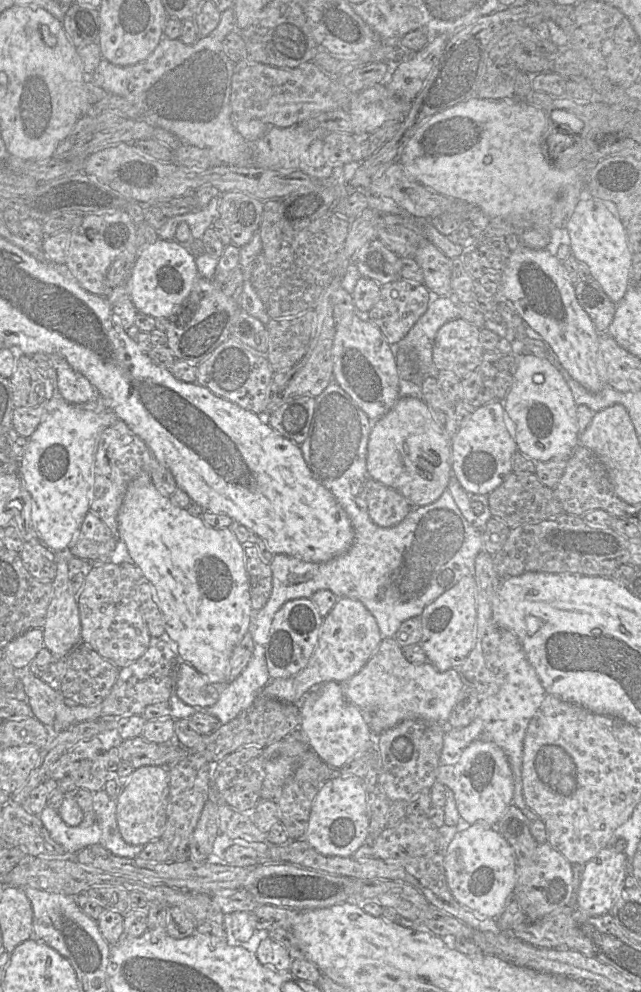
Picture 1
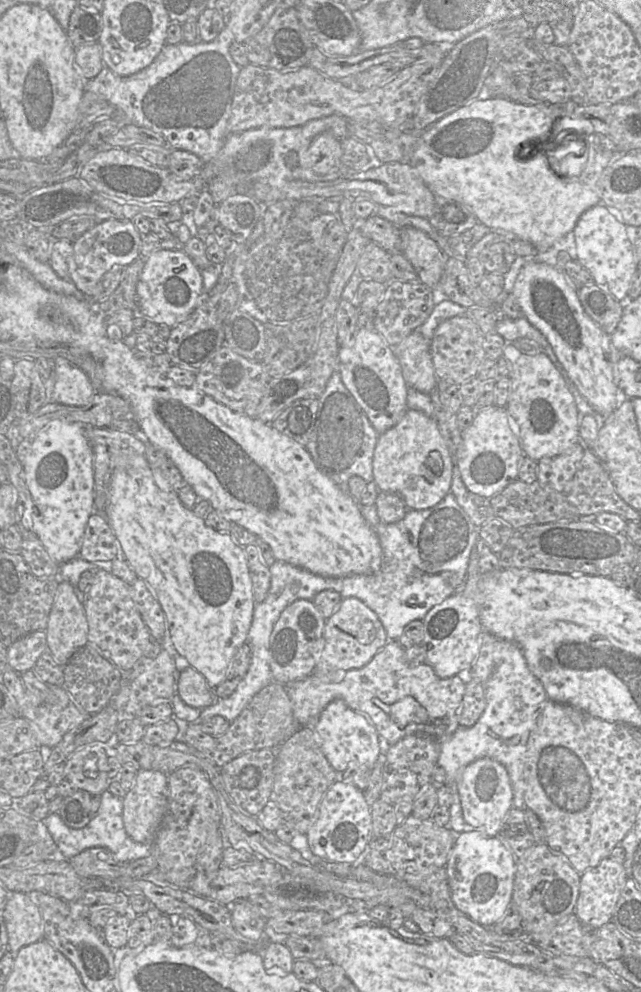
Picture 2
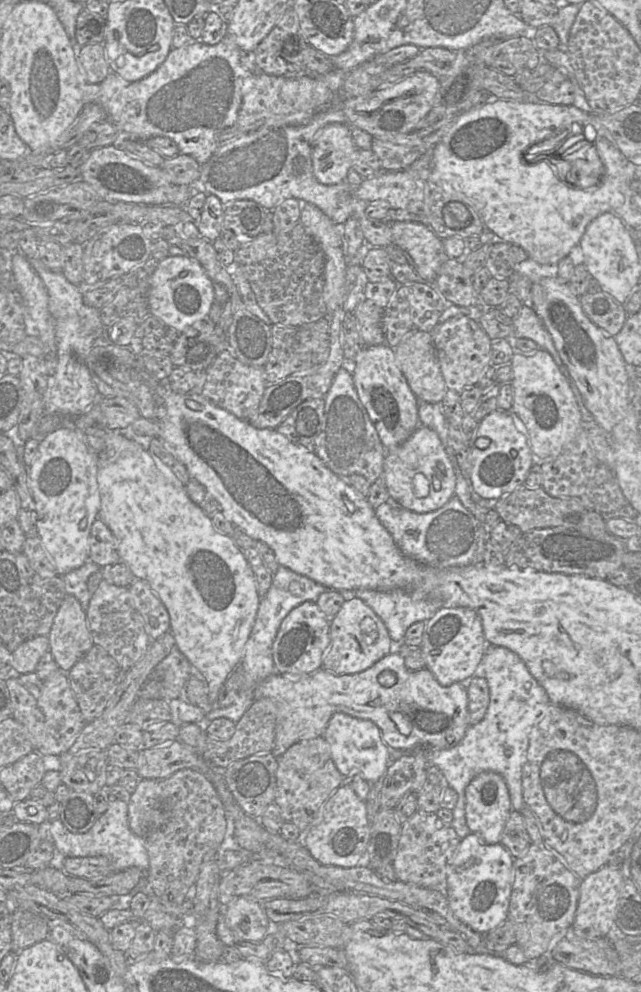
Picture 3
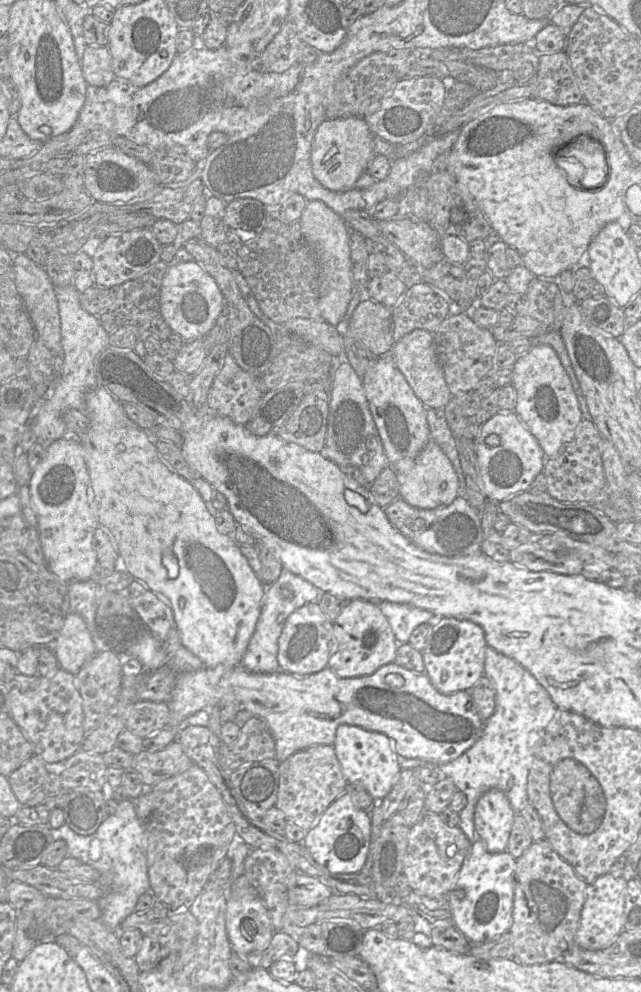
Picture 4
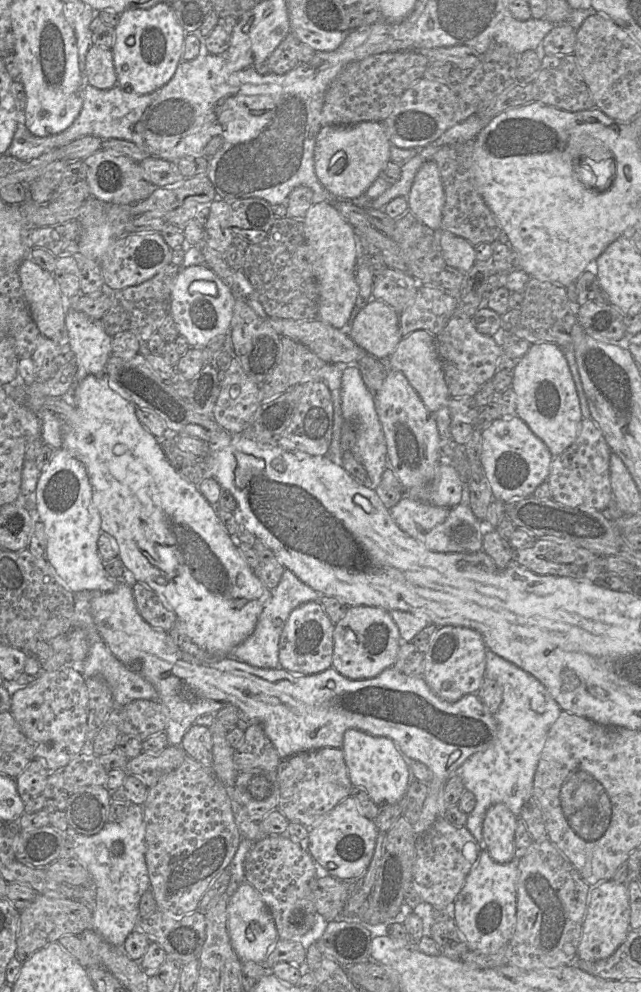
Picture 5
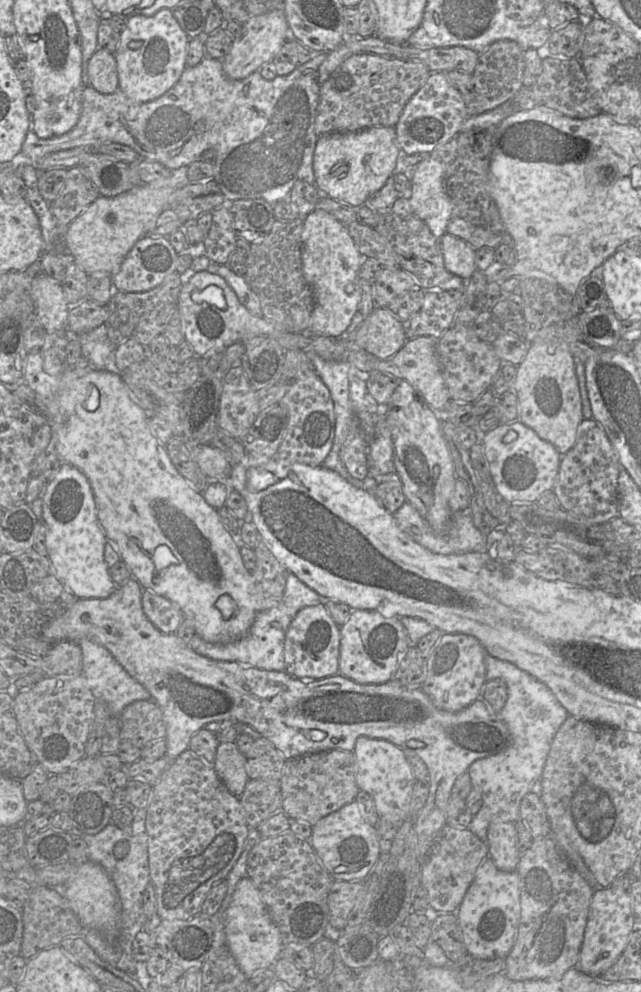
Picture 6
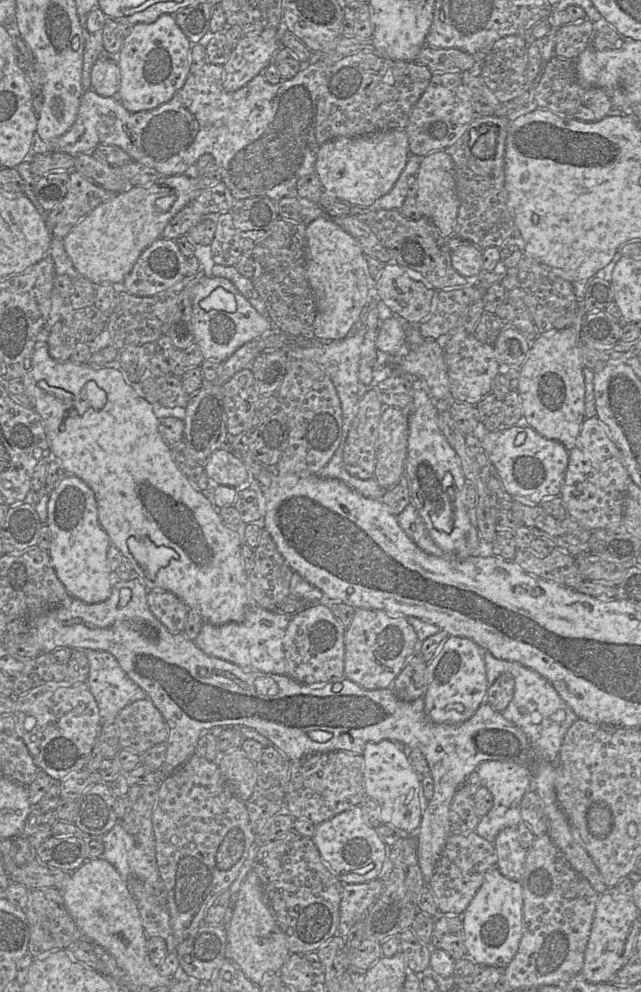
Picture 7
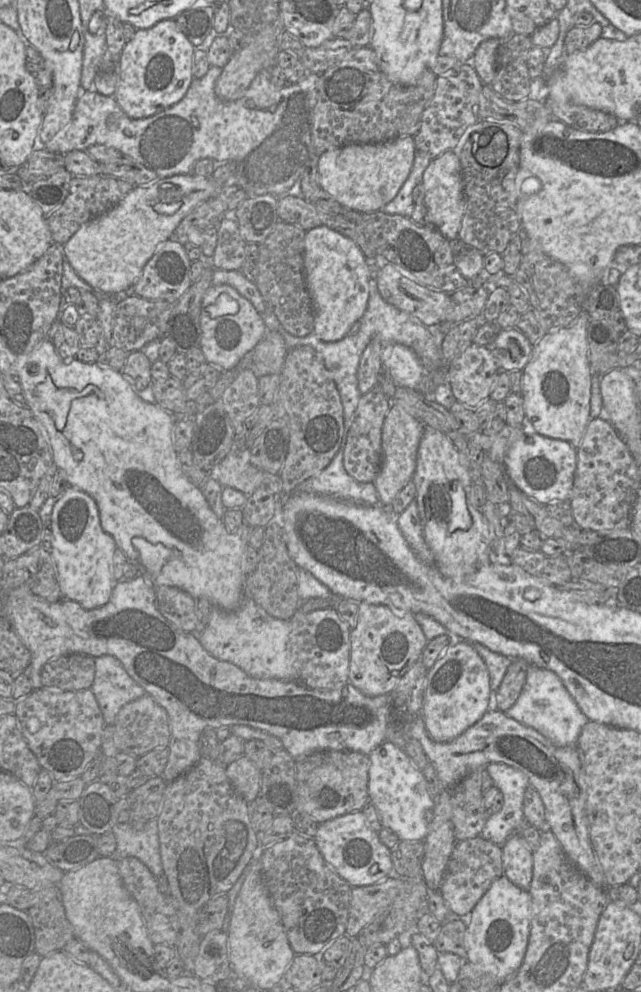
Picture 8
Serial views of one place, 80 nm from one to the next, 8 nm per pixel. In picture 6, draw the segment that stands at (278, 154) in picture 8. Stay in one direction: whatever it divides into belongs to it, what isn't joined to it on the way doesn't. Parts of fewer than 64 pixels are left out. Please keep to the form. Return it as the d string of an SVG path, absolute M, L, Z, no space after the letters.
M341 43L334 50L316 53L290 74L277 75L273 80L264 79L258 71L242 80L229 79L224 74L222 60L205 56L198 65L187 67L179 81L165 94L145 103L132 101L120 90L112 94L102 94L85 86L81 114L76 125L65 134L42 139L33 131L31 117L21 153L32 161L39 161L47 154L75 147L99 147L102 144L119 143L135 150L140 159L155 161L174 170L189 166L199 160L203 151L214 149L216 158L213 163L213 180L223 193L227 205L235 200L256 198L274 205L287 200L296 182L316 184L313 158L318 140L315 119L320 91L330 74L352 54L349 47Z

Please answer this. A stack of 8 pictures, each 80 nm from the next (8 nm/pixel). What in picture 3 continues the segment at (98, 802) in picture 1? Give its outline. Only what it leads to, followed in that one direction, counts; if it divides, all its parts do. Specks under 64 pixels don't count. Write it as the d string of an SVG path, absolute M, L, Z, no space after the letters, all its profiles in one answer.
M110 793L107 811L98 816L88 832L72 833L64 826L60 818L51 821L48 819L47 831L61 858L105 856L111 861L116 872L137 867L147 873L149 868L146 838L135 835L129 828L128 802L117 799Z

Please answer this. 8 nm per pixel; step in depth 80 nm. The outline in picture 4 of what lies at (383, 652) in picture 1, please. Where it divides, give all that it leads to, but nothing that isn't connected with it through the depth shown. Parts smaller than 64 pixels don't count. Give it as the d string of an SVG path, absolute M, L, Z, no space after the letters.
M391 662L370 675L351 678L341 678L328 667L313 674L300 675L282 670L274 673L252 673L238 665L223 675L217 684L209 681L207 670L203 667L177 677L169 701L169 725L180 729L188 716L216 705L226 693L233 693L242 708L267 724L275 740L275 759L279 762L309 746L333 745L337 727L350 724L384 733L395 741L394 751L400 756L421 758L440 765L456 759L473 746L482 735L485 724L477 713L469 691L442 694L436 690L425 673L415 673Z

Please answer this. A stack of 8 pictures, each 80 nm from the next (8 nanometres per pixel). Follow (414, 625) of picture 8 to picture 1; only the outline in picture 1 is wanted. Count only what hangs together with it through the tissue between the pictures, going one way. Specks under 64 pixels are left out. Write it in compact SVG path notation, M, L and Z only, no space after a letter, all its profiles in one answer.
M349 597L338 598L323 618L316 647L306 666L294 676L271 679L261 694L283 702L300 704L312 689L322 683L343 683L357 674L372 657L382 639L375 617L362 602Z

